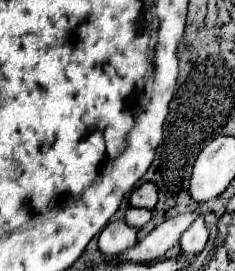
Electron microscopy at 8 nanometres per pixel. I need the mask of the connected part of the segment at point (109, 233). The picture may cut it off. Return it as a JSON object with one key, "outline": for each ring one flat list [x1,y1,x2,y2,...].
{"outline":[[116,220,106,224,106,228,100,232,100,250,102,254,120,254,122,250,130,248,136,244,136,234,138,230,128,226,124,220]]}

